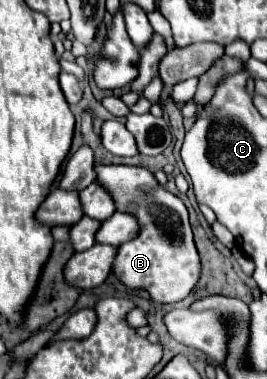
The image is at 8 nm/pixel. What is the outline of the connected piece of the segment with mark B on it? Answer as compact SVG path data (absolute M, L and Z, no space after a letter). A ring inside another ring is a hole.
M96 164L94 172L96 172L96 182L102 188L106 188L108 194L112 196L116 210L124 212L124 214L132 214L140 226L140 232L134 240L118 246L118 252L116 252L116 258L112 264L112 274L130 290L146 290L150 294L150 298L158 304L174 304L174 302L184 300L196 288L200 274L202 274L200 256L194 246L194 238L192 238L190 222L188 222L188 210L186 210L184 202L178 196L174 196L172 192L168 192L164 186L160 186L158 180L154 178L154 174L146 168Z

